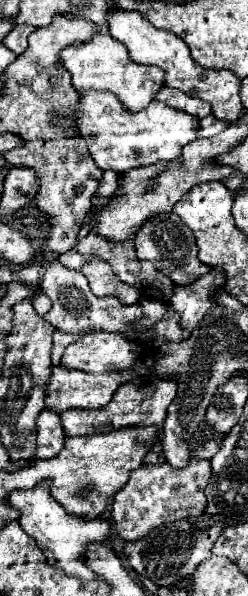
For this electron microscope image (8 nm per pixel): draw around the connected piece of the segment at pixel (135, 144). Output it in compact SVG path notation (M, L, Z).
M88 92L88 96L80 96L76 112L78 132L88 142L96 164L102 170L114 170L118 174L124 174L130 168L156 164L158 160L180 158L182 148L196 140L200 132L200 120L196 120L196 116L188 116L158 100L152 100L152 104L140 112L124 112L120 100L110 92Z

